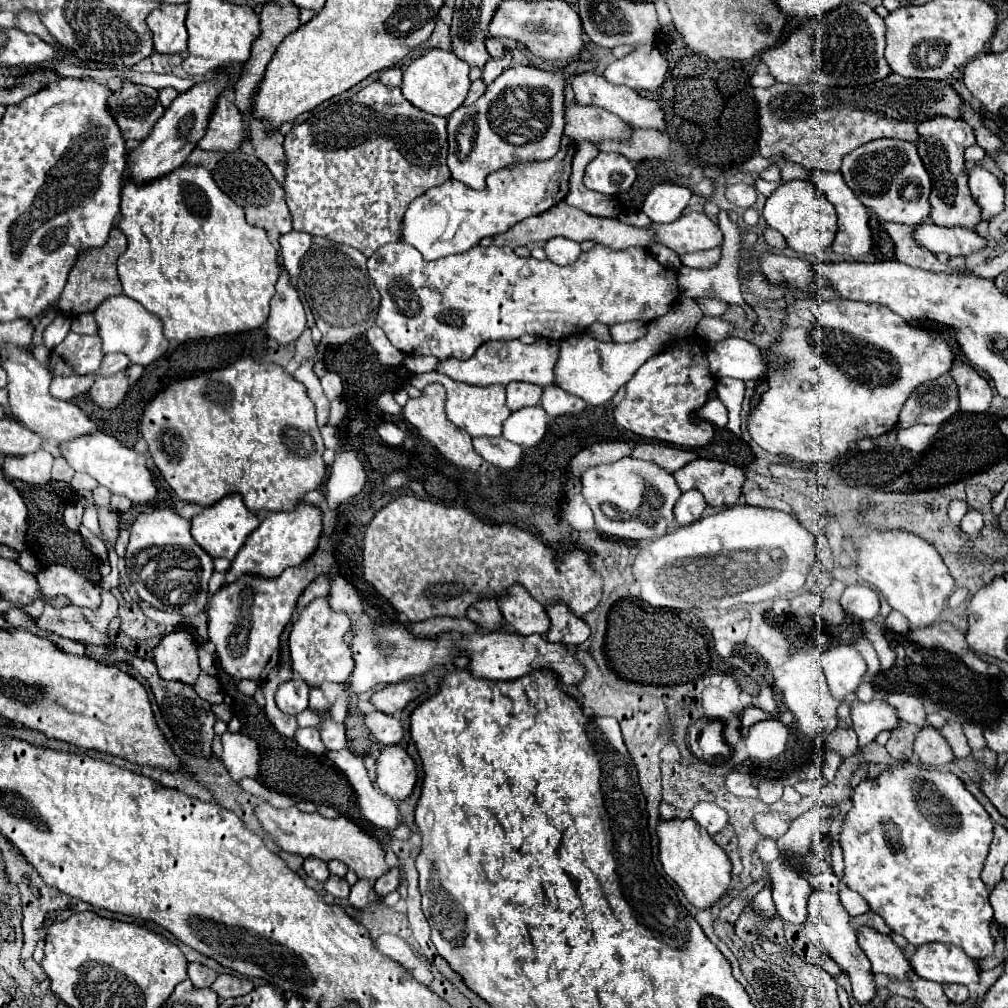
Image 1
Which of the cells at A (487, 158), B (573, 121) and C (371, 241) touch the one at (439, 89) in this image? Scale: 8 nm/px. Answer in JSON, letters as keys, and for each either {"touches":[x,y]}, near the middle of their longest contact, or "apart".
{"A":{"touches":[455,109]},"B":"apart","C":{"touches":[418,107]}}

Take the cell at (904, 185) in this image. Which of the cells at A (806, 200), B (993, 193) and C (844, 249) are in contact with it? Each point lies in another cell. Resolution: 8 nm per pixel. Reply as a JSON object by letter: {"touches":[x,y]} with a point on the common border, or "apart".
{"A":"apart","B":"apart","C":{"touches":[853,192]}}

